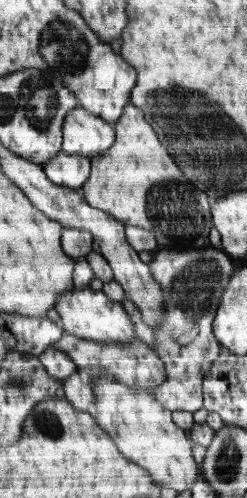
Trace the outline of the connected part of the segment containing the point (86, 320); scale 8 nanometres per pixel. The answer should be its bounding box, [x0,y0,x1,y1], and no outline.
[54,289,136,344]

